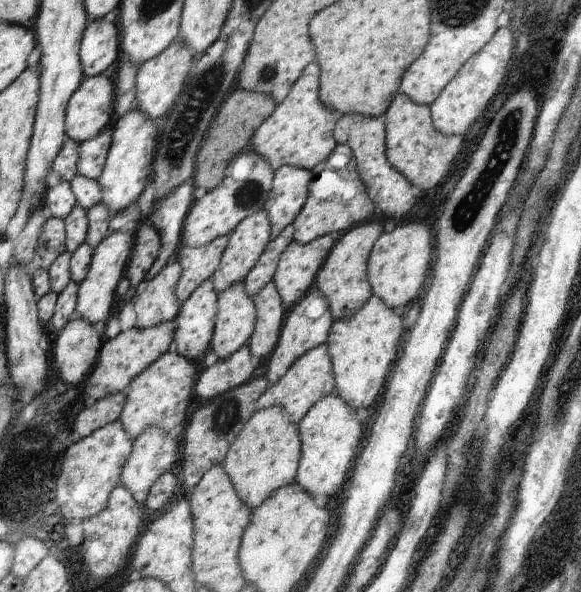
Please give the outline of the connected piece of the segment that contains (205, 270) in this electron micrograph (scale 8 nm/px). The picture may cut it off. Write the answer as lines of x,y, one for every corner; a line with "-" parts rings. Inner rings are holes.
224,236
215,239
207,246
197,248
183,244
177,258
183,267
183,277
180,278
177,287
180,302
187,302
198,287
213,277
220,267
229,241
229,236

